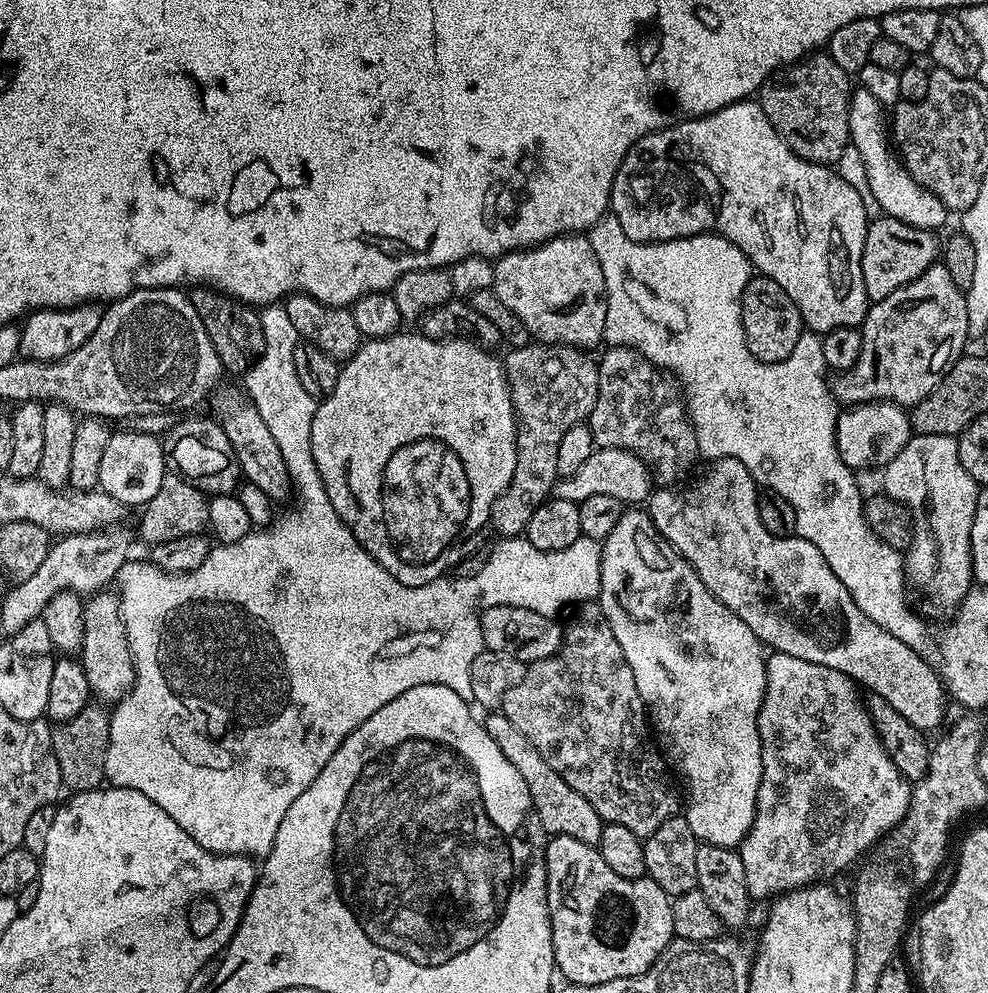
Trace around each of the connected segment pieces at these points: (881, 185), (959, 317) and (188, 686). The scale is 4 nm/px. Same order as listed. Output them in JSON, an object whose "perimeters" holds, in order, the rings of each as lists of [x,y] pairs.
{"perimeters":[[[[862,86],[853,91],[850,106],[850,122],[848,135],[850,142],[857,146],[865,162],[866,174],[869,175],[870,188],[878,200],[883,215],[893,216],[919,228],[940,230],[940,227],[950,217],[950,209],[936,197],[929,188],[919,184],[911,174],[905,170],[904,162],[894,151],[893,141],[890,139],[890,128],[886,123],[885,105],[870,94]]],[[[937,262],[917,280],[875,301],[862,325],[864,348],[858,362],[831,377],[832,395],[844,406],[873,402],[911,406],[922,402],[965,355],[964,343],[969,343],[970,337],[964,293],[965,289],[950,278],[950,270]]],[[[277,302],[267,305],[260,312],[260,321],[262,322],[262,330],[266,338],[266,346],[262,355],[256,359],[255,364],[248,369],[243,377],[242,384],[246,389],[246,395],[252,404],[258,410],[258,414],[262,414],[262,422],[266,422],[266,426],[270,426],[270,434],[274,434],[274,442],[278,442],[278,450],[282,450],[282,458],[286,462],[286,470],[288,476],[292,480],[294,489],[294,497],[296,496],[296,512],[288,512],[285,516],[277,515],[272,523],[267,527],[261,527],[259,530],[253,530],[246,534],[246,538],[238,538],[238,542],[230,542],[229,544],[220,544],[213,547],[212,552],[206,558],[206,562],[202,562],[202,566],[198,566],[198,570],[193,572],[177,572],[169,574],[157,568],[151,562],[143,564],[135,558],[129,559],[124,564],[119,573],[115,576],[115,583],[120,583],[118,587],[118,595],[120,597],[120,613],[124,619],[126,626],[126,634],[130,642],[130,650],[132,651],[132,661],[134,662],[134,670],[136,671],[136,680],[132,683],[132,688],[123,696],[121,700],[111,709],[110,715],[110,742],[106,750],[106,762],[104,763],[104,775],[107,783],[114,788],[133,788],[142,794],[146,794],[146,798],[150,798],[150,802],[158,802],[158,806],[162,806],[162,810],[166,810],[166,814],[170,814],[170,818],[174,818],[174,822],[178,822],[178,826],[182,826],[182,830],[186,830],[186,834],[190,834],[190,838],[194,838],[194,842],[198,842],[198,846],[202,846],[207,852],[215,852],[217,856],[247,856],[249,858],[267,857],[274,846],[274,838],[278,834],[278,826],[282,826],[282,818],[286,818],[286,810],[290,810],[290,806],[294,803],[294,798],[298,798],[298,794],[302,794],[302,790],[306,790],[306,786],[310,786],[310,782],[314,782],[314,778],[318,778],[318,774],[322,774],[322,766],[326,766],[326,762],[330,762],[330,758],[334,758],[334,750],[338,750],[338,746],[342,746],[342,742],[348,735],[358,727],[362,722],[366,722],[366,718],[370,718],[370,714],[377,712],[382,706],[386,706],[386,702],[394,702],[394,698],[398,698],[398,694],[406,694],[406,690],[410,690],[414,686],[422,686],[423,684],[445,684],[450,686],[450,690],[454,690],[454,694],[458,694],[466,701],[472,700],[472,683],[470,682],[470,674],[474,666],[474,658],[478,658],[480,652],[485,651],[484,639],[482,638],[482,626],[480,618],[482,613],[494,606],[522,606],[534,610],[538,614],[546,614],[555,617],[556,612],[563,610],[567,604],[583,605],[585,602],[592,602],[600,595],[600,579],[602,578],[602,554],[600,553],[601,541],[591,540],[589,536],[580,535],[576,541],[570,546],[566,546],[566,550],[554,550],[547,552],[546,550],[538,550],[538,546],[534,546],[526,538],[500,538],[497,544],[493,546],[492,553],[484,560],[484,565],[477,570],[476,576],[452,576],[453,574],[445,574],[439,576],[437,580],[431,580],[428,584],[423,584],[417,588],[406,586],[388,573],[388,570],[372,557],[361,544],[354,538],[354,534],[342,522],[342,518],[338,518],[338,514],[334,510],[334,506],[330,506],[330,498],[326,494],[326,486],[322,482],[322,478],[318,474],[318,466],[314,462],[314,454],[312,453],[312,443],[310,442],[310,426],[314,422],[314,414],[316,413],[317,397],[306,394],[306,390],[302,390],[302,382],[298,382],[298,370],[294,370],[294,350],[298,343],[298,337],[294,326],[290,323],[290,314],[286,314],[283,303]]]]}

